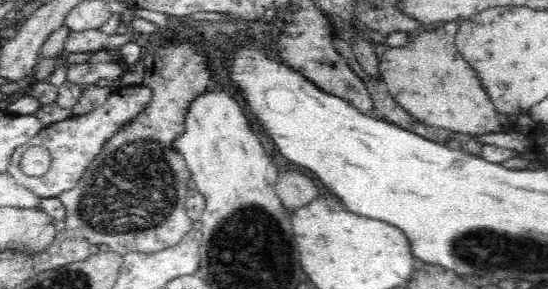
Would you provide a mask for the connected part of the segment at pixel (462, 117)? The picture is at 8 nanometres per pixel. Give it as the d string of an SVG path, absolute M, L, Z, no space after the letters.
M449 21L435 30L419 30L408 37L406 47L389 47L380 59L379 74L386 83L392 97L422 123L440 129L472 133L498 133L514 130L512 115L498 113L494 103L488 99L476 71L462 59L454 47L454 35L458 31L457 21Z

